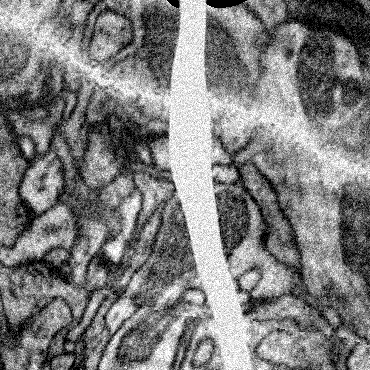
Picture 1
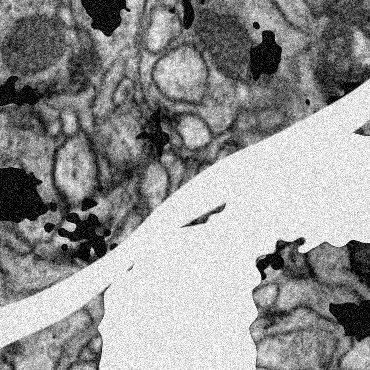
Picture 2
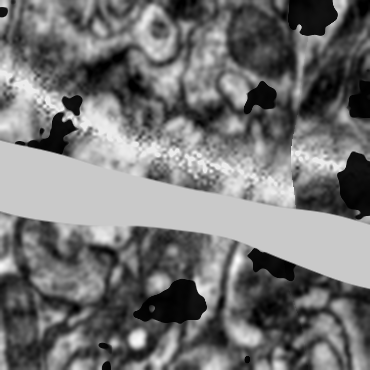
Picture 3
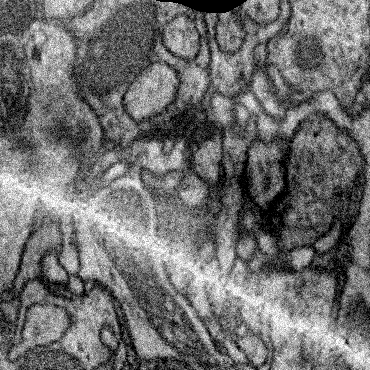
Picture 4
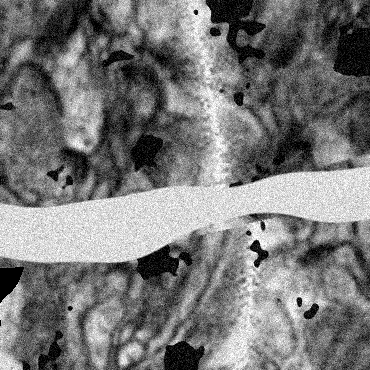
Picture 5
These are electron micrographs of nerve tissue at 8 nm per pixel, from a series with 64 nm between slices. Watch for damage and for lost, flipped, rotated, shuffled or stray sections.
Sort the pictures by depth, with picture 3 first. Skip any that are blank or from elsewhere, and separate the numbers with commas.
3, 5, 4, 1, 2

